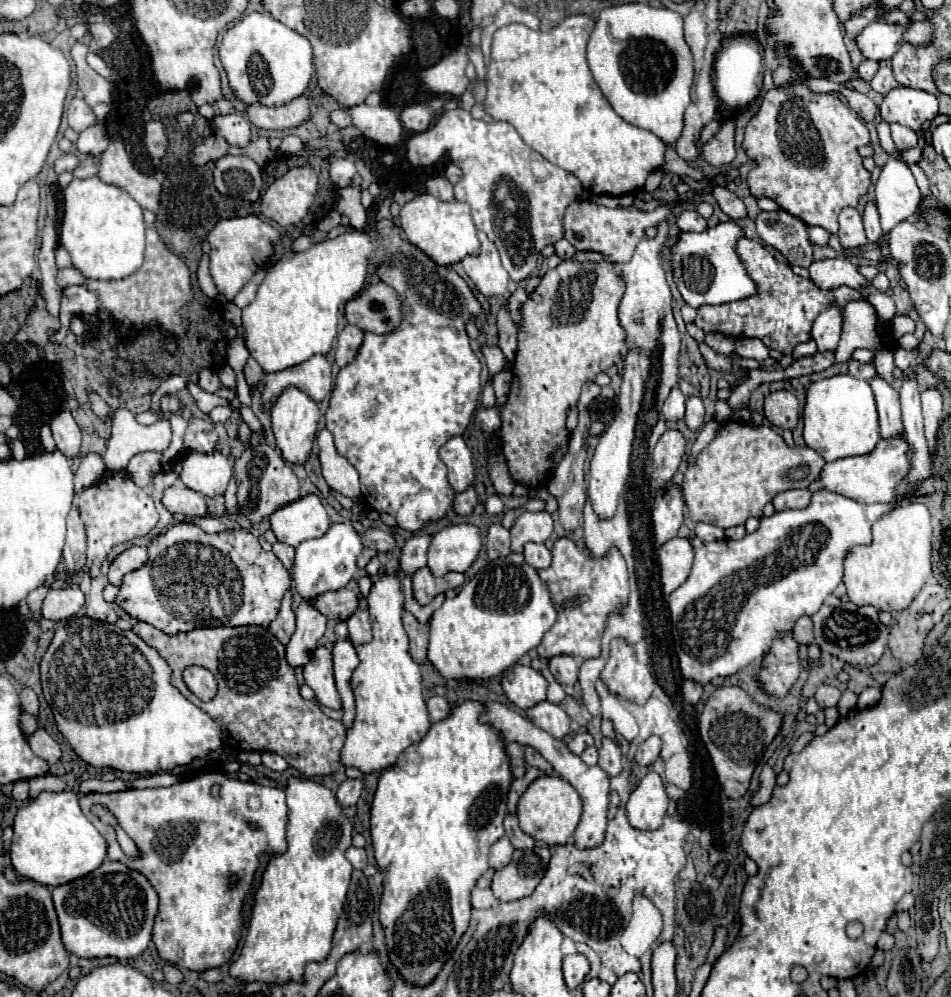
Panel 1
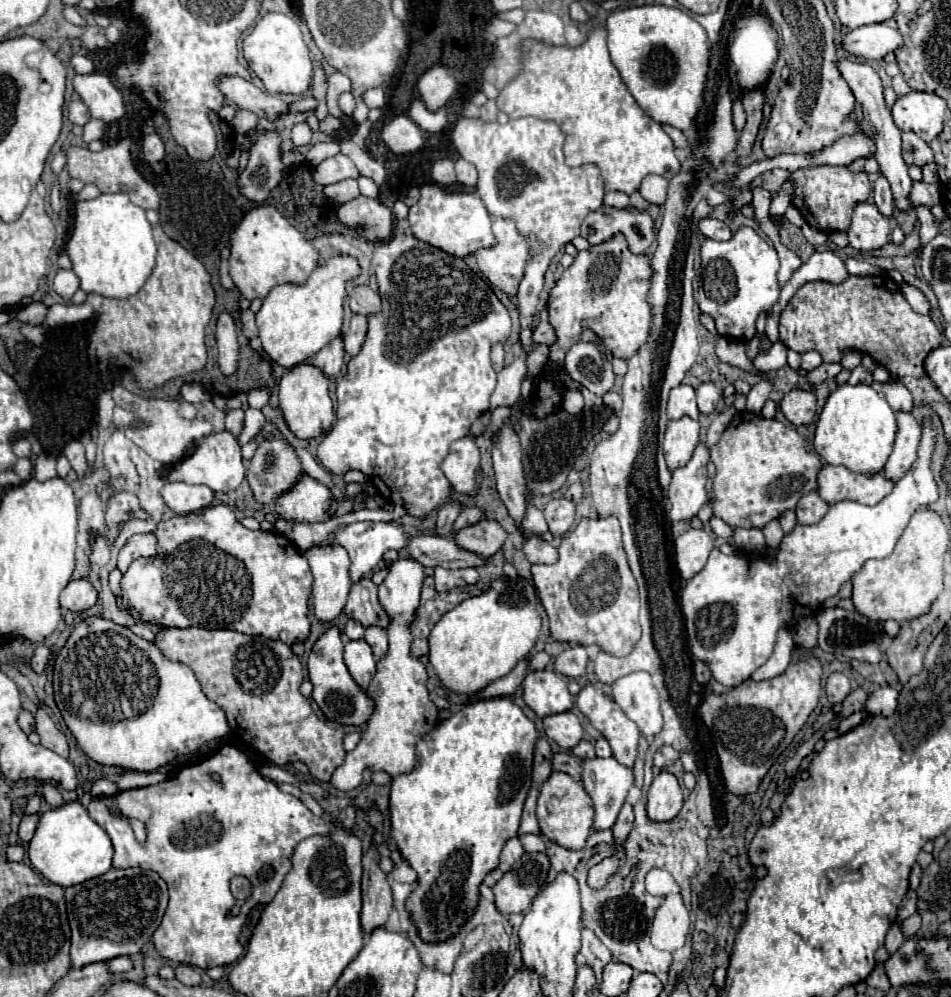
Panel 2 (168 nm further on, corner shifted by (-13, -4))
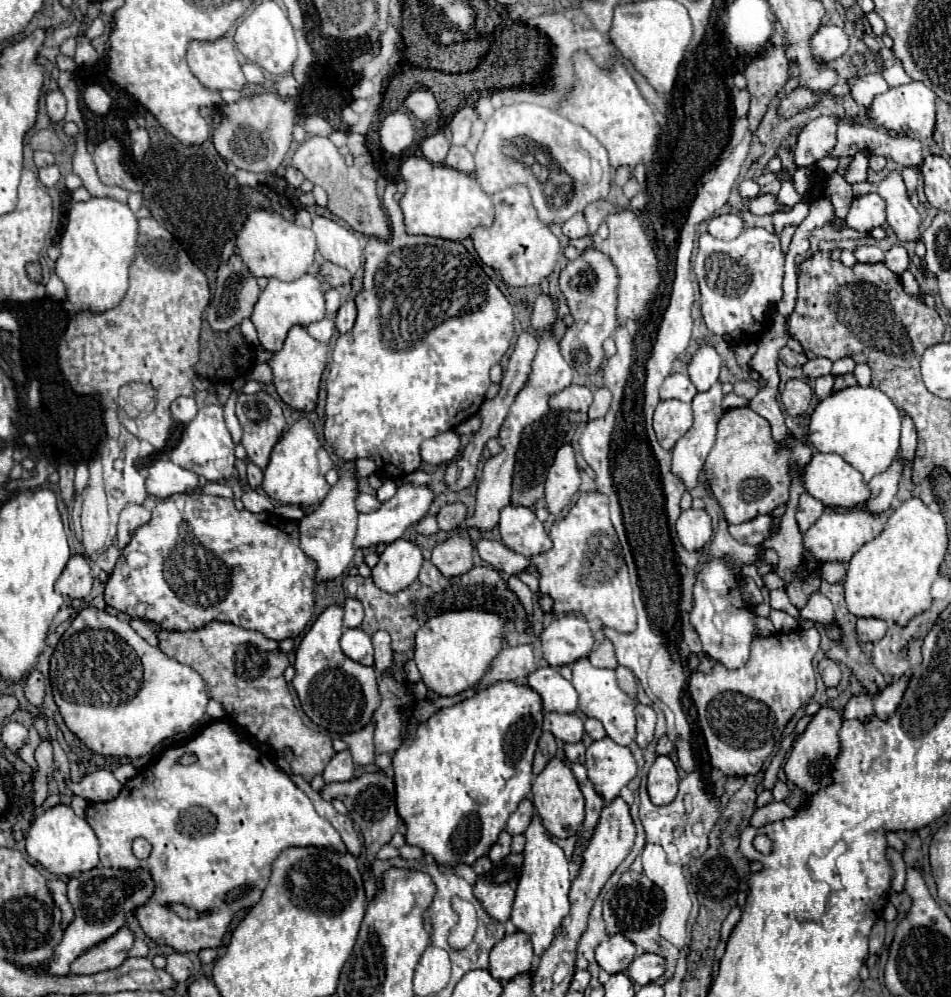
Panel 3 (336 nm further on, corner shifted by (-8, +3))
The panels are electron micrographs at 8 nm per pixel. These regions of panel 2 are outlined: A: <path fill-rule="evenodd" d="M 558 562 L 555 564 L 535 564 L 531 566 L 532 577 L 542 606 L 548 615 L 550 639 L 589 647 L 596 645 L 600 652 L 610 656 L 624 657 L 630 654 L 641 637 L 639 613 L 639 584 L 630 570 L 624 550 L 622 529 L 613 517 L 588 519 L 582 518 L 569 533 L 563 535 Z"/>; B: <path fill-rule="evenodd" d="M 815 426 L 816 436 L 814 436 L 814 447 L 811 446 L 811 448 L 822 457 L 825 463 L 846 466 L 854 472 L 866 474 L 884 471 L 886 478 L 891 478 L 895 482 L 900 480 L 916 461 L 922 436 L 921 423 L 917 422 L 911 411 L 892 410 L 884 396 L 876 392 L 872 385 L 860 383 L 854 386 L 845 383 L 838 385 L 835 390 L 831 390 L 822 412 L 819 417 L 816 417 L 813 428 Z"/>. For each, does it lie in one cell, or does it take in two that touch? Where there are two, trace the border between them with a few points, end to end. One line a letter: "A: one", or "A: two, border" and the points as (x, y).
A: one
B: two, border (895, 411), (896, 431), (894, 441), (891, 452), (882, 468), (883, 470)

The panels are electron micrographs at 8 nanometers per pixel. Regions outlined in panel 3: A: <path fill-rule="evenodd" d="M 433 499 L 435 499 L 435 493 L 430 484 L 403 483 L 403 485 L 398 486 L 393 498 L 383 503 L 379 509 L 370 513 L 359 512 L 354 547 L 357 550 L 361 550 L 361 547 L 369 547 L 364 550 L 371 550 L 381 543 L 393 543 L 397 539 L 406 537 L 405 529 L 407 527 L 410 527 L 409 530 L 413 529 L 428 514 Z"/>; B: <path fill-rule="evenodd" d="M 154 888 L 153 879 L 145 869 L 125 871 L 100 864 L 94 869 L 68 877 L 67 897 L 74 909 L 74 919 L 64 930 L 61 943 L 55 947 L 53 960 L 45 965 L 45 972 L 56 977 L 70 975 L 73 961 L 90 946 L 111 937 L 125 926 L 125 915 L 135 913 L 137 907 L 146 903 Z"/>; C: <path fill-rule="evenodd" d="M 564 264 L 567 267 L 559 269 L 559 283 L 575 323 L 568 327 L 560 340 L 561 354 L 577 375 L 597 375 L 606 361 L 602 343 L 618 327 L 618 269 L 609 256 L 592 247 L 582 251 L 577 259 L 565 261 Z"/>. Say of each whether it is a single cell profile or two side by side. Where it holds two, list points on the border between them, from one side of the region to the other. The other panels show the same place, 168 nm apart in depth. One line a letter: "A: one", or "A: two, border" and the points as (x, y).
A: one
B: one
C: one

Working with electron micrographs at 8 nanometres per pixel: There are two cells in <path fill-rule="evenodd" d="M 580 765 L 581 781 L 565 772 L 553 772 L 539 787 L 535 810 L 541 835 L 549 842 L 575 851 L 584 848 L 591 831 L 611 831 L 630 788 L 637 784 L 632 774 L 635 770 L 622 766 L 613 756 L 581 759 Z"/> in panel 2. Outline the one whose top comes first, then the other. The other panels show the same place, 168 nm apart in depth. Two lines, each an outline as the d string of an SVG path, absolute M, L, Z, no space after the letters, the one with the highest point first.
M613 756L610 758L581 759L581 784L592 798L595 815L593 818L593 831L611 831L617 820L618 813L625 804L630 788L637 784L634 781L635 770L619 764Z
M553 772L548 780L541 784L535 813L541 835L546 836L547 841L568 850L582 850L588 835L593 831L595 810L592 798L584 790L581 781L576 781L565 772Z

